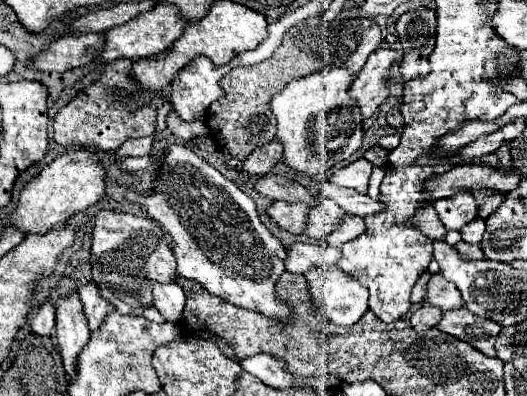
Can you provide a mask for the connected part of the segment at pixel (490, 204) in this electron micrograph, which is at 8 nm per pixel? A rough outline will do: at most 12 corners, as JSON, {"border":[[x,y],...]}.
{"border":[[503,194],[487,196],[479,216],[487,218],[503,202]]}

